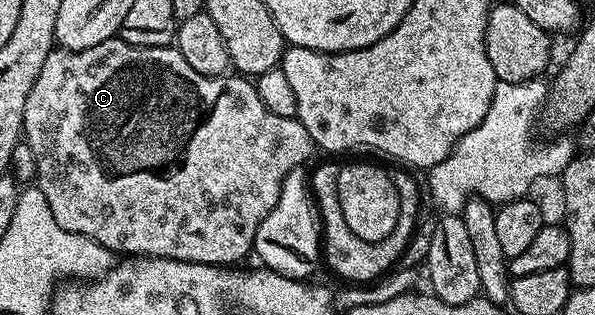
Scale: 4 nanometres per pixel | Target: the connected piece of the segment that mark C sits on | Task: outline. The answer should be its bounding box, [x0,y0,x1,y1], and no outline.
[22,37,314,265]

